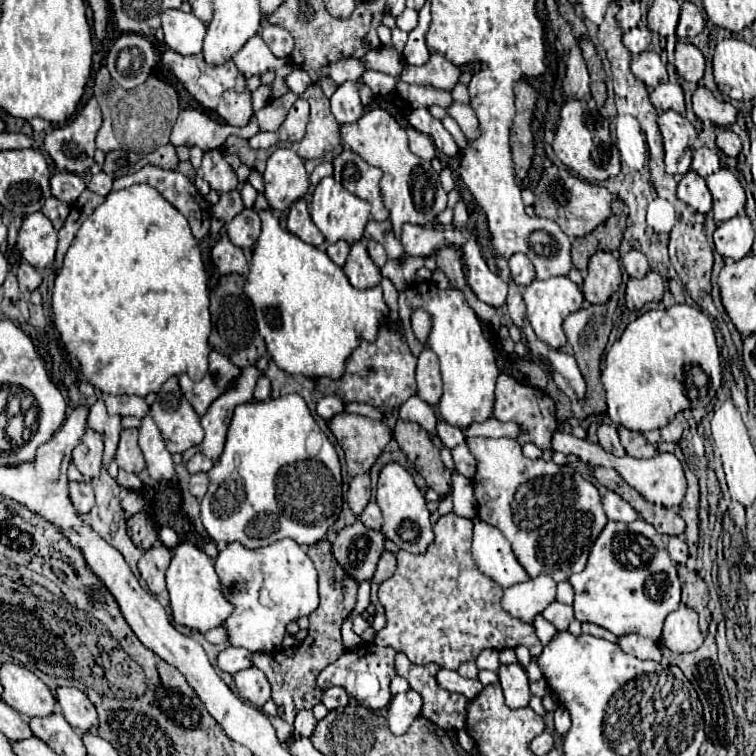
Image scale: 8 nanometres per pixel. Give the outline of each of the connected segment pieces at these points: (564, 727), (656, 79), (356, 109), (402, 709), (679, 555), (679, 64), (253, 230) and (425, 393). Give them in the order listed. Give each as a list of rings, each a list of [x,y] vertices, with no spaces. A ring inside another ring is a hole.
[[[557,708],[553,716],[555,716],[555,730],[557,730],[559,734],[567,734],[567,730],[569,730],[569,726],[571,726],[571,718],[569,718],[567,710]]]
[[[641,52],[637,58],[633,58],[631,70],[635,78],[641,80],[647,88],[655,88],[667,82],[667,68],[657,52]]]
[[[345,82],[337,86],[335,94],[331,96],[331,112],[339,126],[345,126],[347,122],[357,122],[363,116],[363,106],[357,88],[357,82]]]
[[[415,690],[393,696],[393,700],[387,706],[389,730],[393,734],[405,734],[407,728],[413,724],[413,720],[419,716],[419,710],[421,710],[421,696]]]
[[[669,536],[667,550],[669,550],[669,556],[673,558],[673,562],[677,562],[677,564],[685,564],[689,558],[687,544],[685,544],[683,536]]]
[[[677,42],[675,46],[675,68],[683,80],[699,82],[705,72],[705,58],[701,50],[689,42]]]
[[[243,210],[227,224],[229,240],[239,248],[251,248],[261,232],[261,222],[255,210]]]
[[[423,350],[417,362],[417,396],[431,406],[439,404],[441,398],[441,372],[435,352]]]

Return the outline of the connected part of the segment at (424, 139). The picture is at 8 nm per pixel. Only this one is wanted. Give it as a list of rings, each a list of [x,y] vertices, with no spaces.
[[[411,126],[407,128],[406,133],[409,148],[411,148],[413,154],[417,154],[423,160],[431,160],[435,156],[435,146],[433,146],[433,140],[429,136],[415,130]]]

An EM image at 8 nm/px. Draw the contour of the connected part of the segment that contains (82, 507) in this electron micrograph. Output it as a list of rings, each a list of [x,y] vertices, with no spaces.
[[[69,482],[69,492],[79,514],[91,512],[91,508],[95,506],[95,494],[89,482]]]

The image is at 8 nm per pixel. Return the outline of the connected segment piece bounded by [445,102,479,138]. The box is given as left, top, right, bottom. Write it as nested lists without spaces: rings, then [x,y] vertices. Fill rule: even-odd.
[[[451,102],[451,106],[447,106],[445,110],[447,110],[447,116],[451,116],[459,124],[459,128],[467,134],[467,138],[479,136],[479,130],[477,130],[479,122],[467,102]]]

